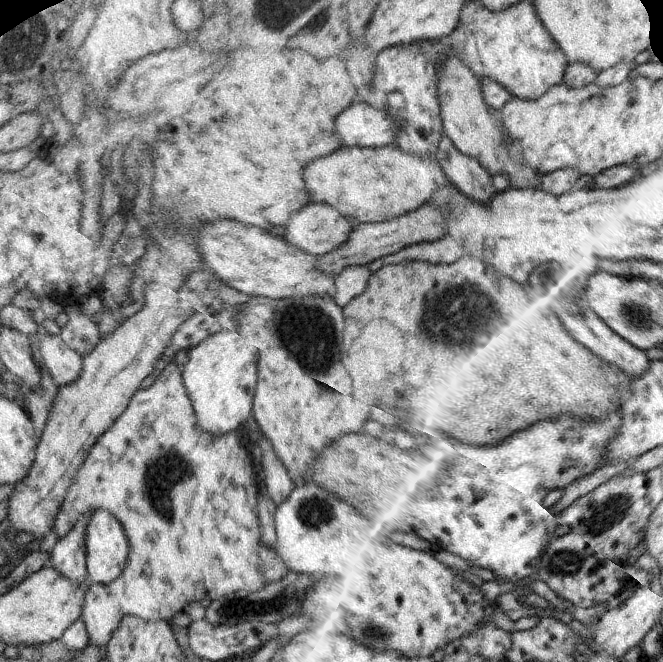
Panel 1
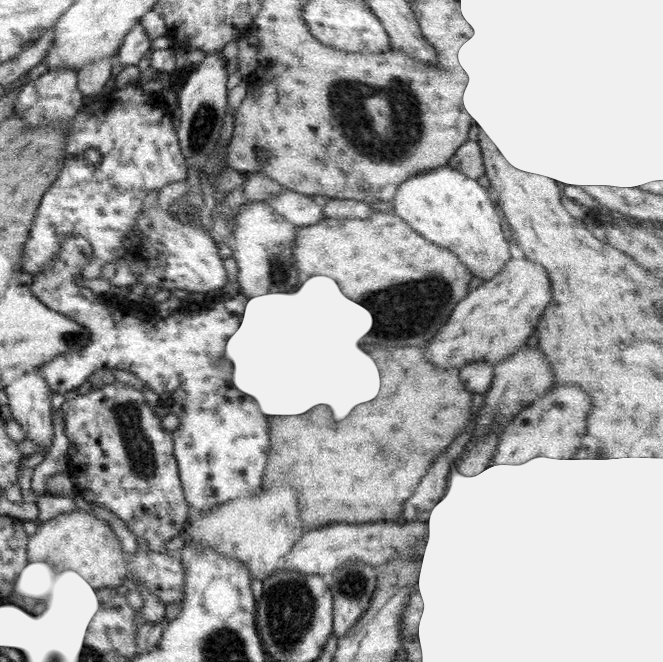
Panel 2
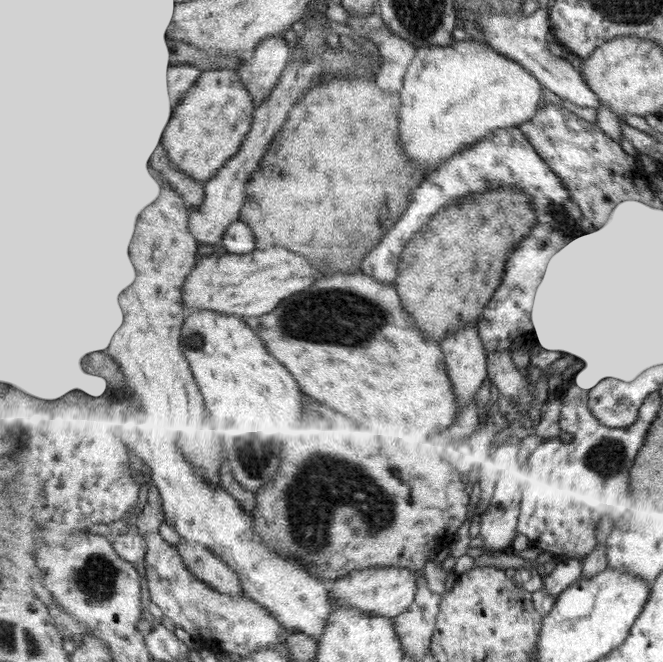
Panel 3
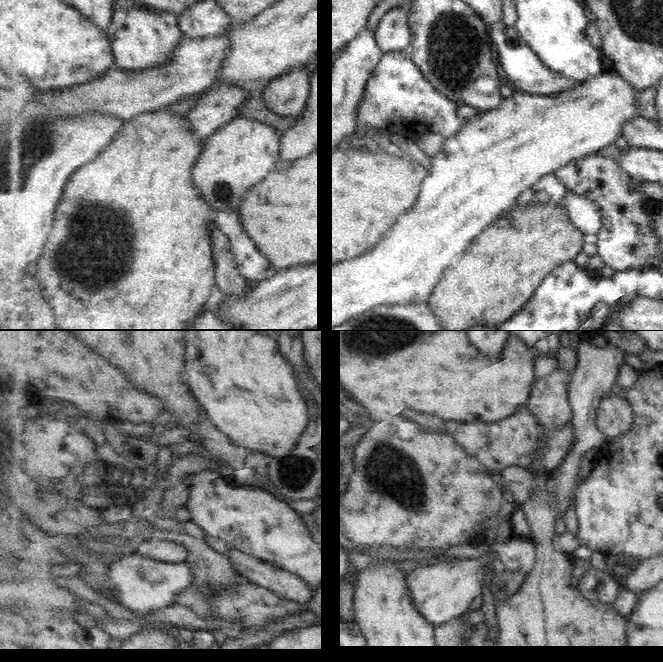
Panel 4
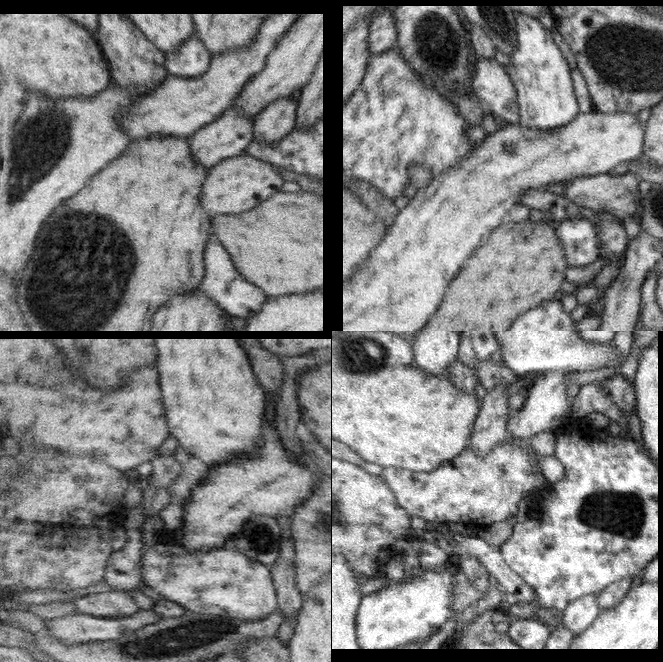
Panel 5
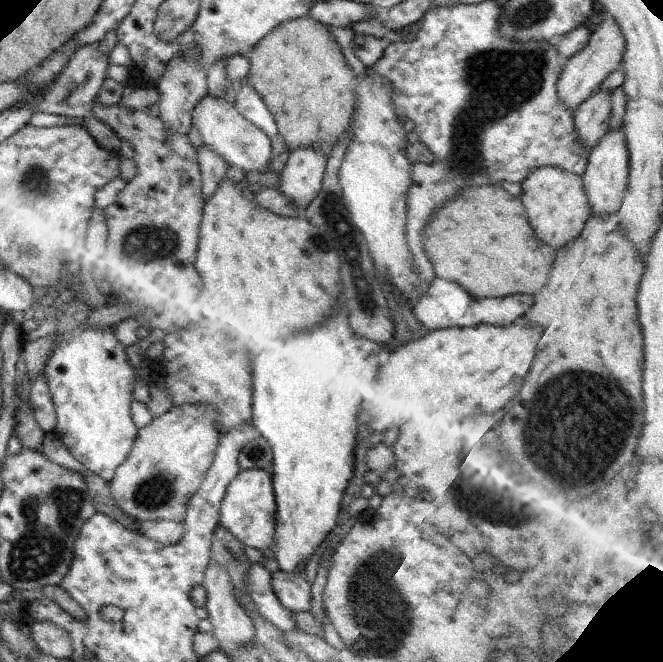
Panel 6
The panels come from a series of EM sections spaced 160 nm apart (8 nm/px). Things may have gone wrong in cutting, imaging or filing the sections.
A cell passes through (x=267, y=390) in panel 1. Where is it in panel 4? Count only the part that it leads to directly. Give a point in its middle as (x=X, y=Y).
(x=404, y=356)

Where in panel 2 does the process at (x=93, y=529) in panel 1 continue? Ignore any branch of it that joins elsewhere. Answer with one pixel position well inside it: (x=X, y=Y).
(x=342, y=23)

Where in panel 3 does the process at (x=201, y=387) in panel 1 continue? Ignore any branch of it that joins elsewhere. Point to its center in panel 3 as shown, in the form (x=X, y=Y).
(x=242, y=380)

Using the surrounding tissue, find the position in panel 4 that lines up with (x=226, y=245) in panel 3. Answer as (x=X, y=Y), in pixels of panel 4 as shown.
(x=237, y=273)

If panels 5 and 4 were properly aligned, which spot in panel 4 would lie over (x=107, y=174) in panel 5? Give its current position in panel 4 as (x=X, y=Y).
(x=121, y=148)

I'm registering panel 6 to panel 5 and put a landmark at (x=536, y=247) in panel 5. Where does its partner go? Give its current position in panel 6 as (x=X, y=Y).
(x=303, y=64)

